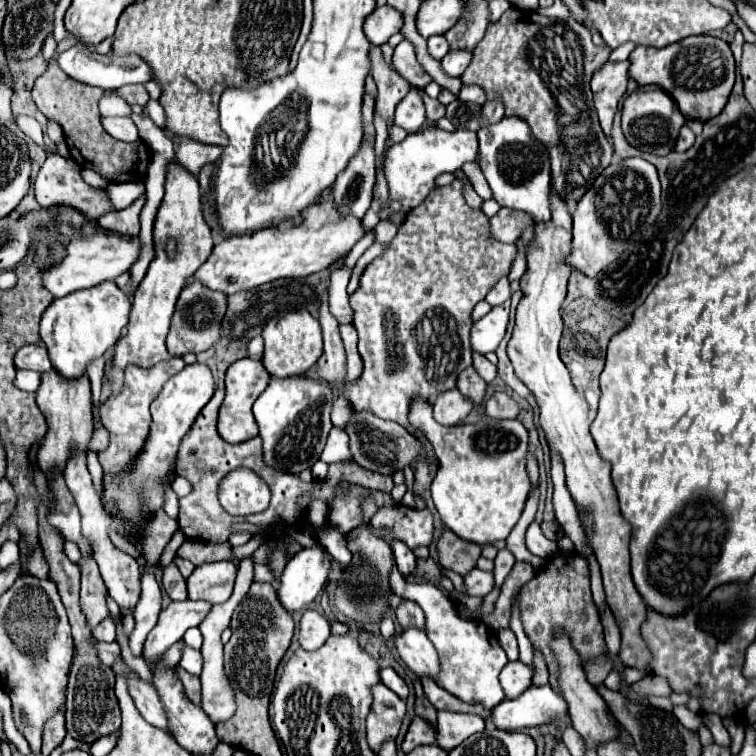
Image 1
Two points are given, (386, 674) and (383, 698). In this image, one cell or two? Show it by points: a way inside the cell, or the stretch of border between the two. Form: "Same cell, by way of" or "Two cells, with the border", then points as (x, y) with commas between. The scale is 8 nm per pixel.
Two cells, with the border (381, 682), (388, 689), (391, 689), (396, 695), (398, 695), (400, 699), (405, 700)

